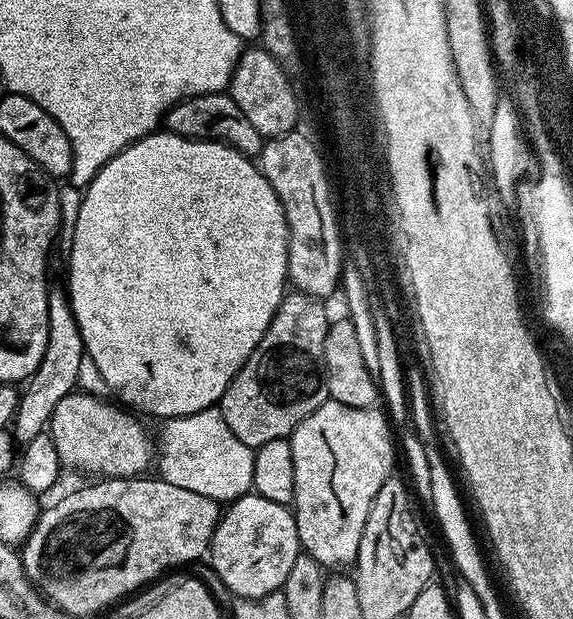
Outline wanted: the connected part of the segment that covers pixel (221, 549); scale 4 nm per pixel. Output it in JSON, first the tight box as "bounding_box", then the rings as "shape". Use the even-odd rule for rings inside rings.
{"bounding_box":[208,494,300,600],"shape":[[[247,494],[221,513],[208,549],[208,563],[220,574],[224,586],[235,597],[259,600],[279,591],[300,555],[298,527],[293,511],[287,505],[268,502],[268,498]]]}

